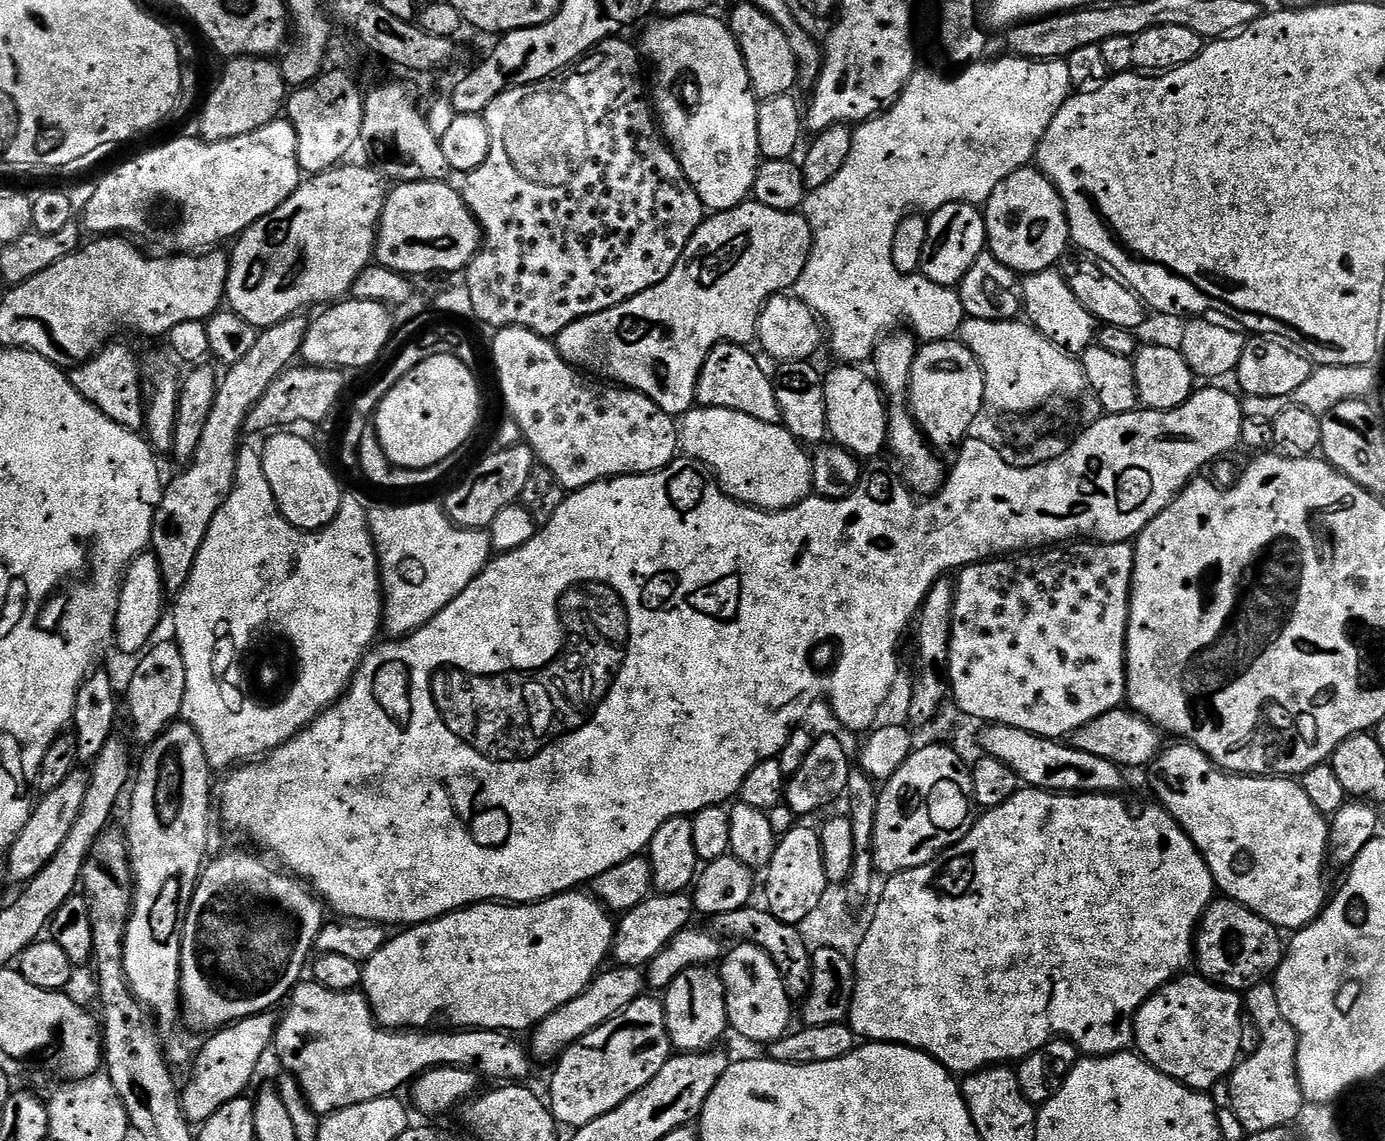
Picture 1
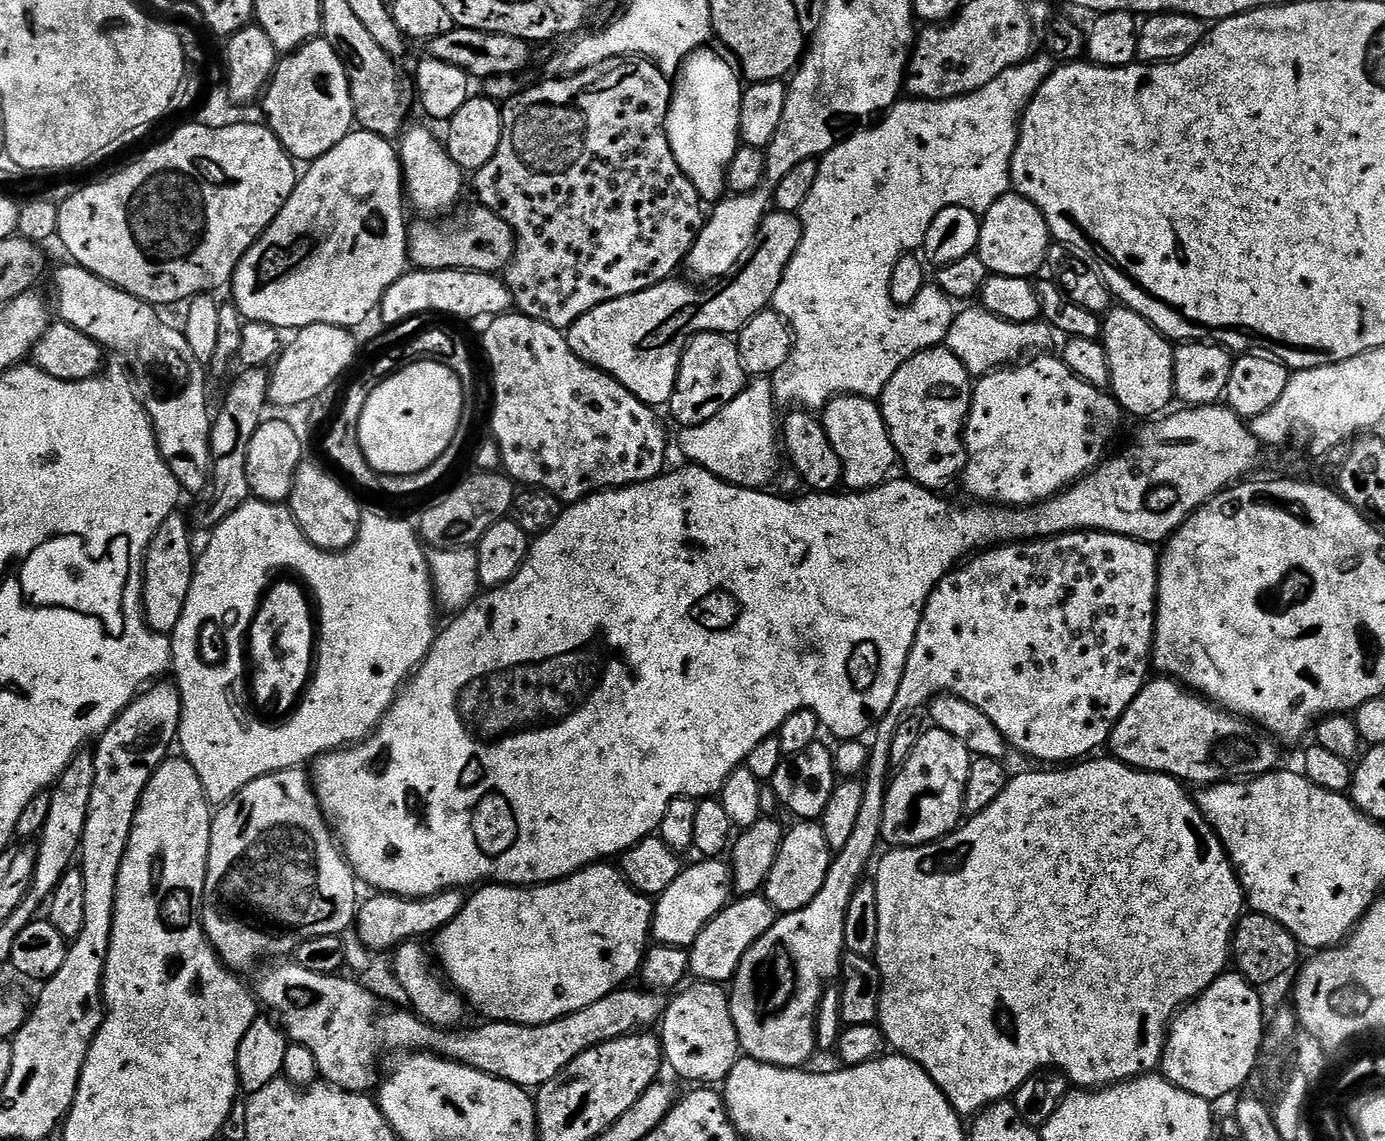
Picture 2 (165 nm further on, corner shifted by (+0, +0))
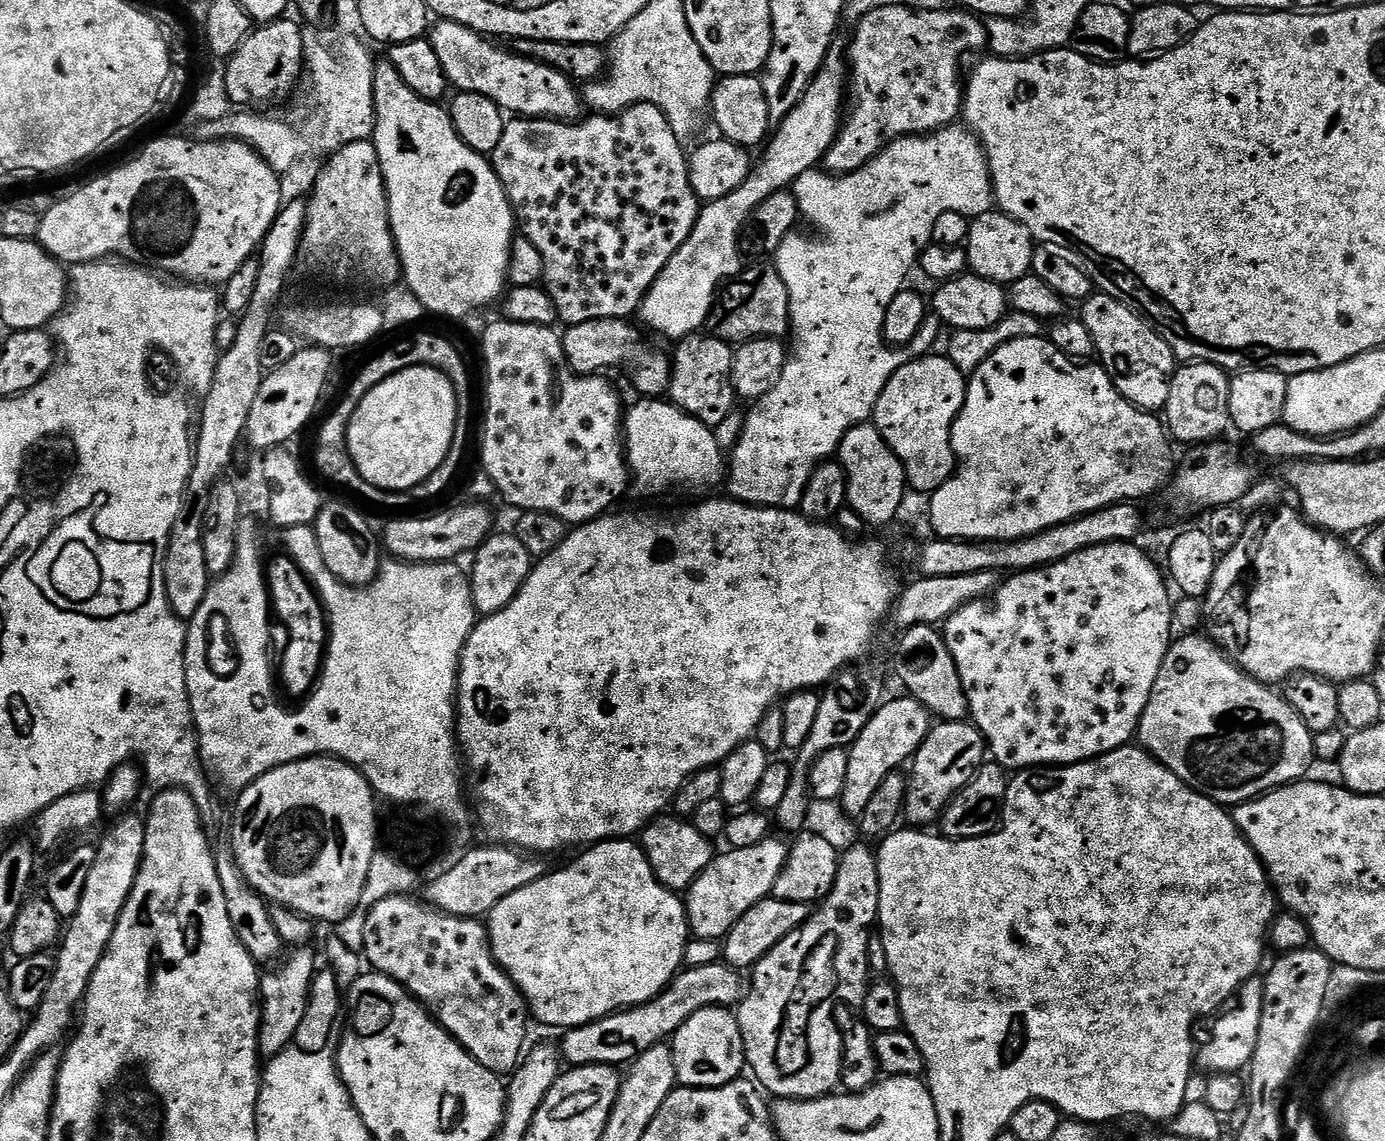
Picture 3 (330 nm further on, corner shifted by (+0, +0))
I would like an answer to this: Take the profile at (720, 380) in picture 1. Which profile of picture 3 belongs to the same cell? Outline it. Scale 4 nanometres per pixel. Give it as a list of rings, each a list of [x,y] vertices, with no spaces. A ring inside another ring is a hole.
[[[704,335],[685,336],[675,345],[676,353],[673,351],[670,356],[672,381],[668,384],[667,395],[676,407],[698,418],[698,422],[714,430],[733,412],[735,404],[732,403],[737,403],[738,400],[732,385],[734,348],[727,339],[719,335],[716,335],[717,337]]]

